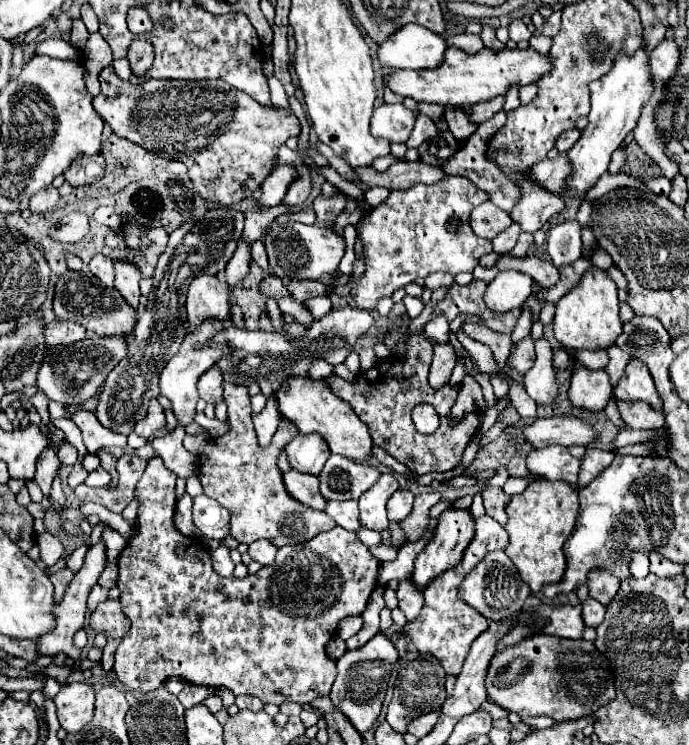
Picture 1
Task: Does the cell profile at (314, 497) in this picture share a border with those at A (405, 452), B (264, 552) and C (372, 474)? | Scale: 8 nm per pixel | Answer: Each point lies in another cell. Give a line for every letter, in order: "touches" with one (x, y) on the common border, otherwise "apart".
A: apart
B: apart
C: touches (320, 490)

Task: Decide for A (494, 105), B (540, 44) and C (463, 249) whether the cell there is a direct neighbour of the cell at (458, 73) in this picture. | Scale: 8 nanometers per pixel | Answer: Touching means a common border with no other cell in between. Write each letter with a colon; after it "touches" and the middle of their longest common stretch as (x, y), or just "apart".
A: touches (483, 101)
B: touches (537, 50)
C: apart

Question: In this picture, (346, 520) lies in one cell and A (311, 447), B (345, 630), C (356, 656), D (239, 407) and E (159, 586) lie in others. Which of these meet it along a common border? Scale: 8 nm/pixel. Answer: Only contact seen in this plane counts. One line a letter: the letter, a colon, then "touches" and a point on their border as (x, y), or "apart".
A: apart
B: apart
C: apart
D: touches (330, 516)
E: touches (346, 528)

